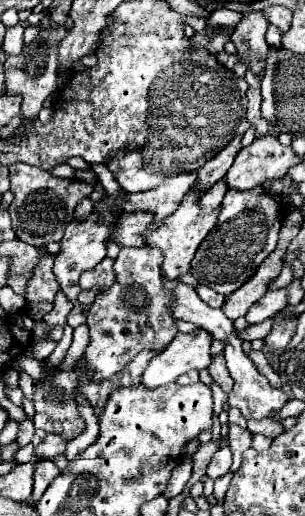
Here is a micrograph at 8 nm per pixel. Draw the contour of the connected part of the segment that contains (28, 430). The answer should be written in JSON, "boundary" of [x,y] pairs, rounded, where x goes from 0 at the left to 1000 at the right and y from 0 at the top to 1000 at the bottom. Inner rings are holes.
{"boundary":[[[85,810],[85,814],[72,814],[66,833],[59,833],[59,860],[66,864],[98,860],[105,845],[111,845],[111,818],[105,818],[105,810]]]}

